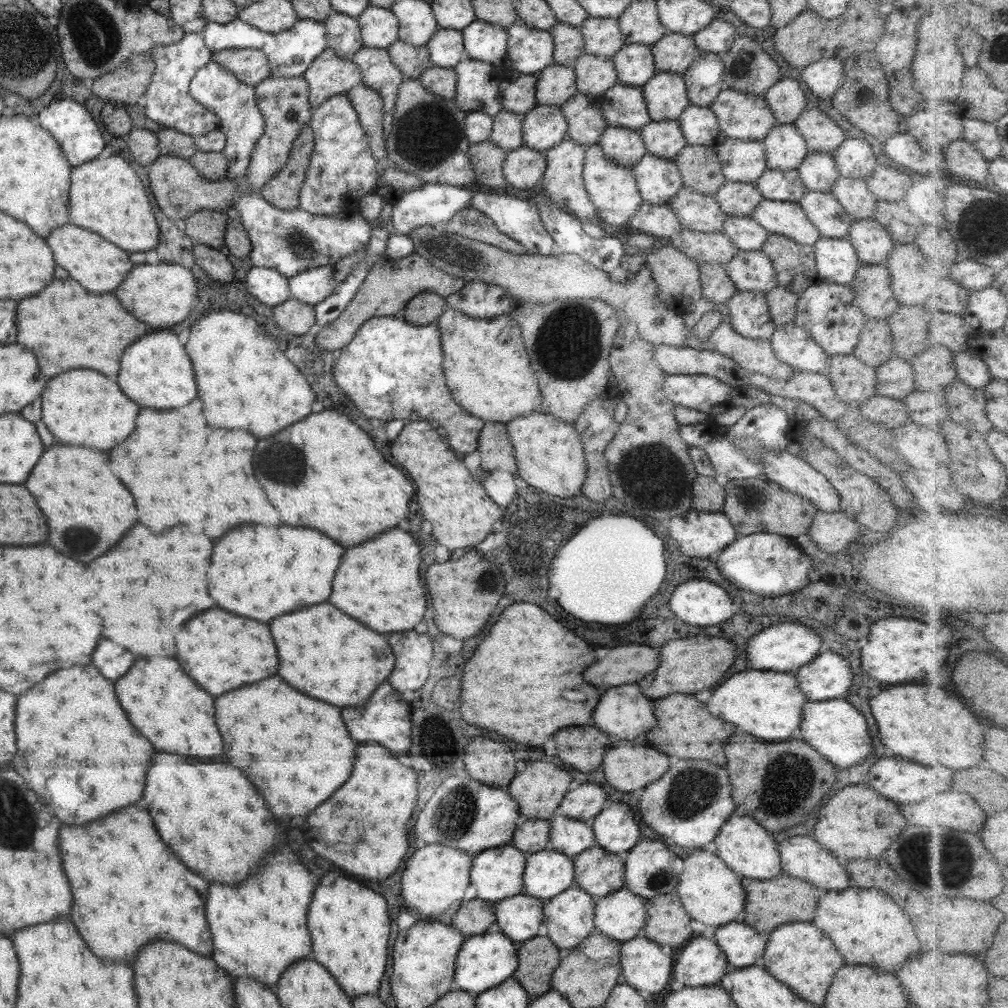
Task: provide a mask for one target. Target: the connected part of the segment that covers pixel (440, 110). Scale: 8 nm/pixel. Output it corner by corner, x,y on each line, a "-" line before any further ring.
404,78
398,86
398,94
393,109
392,128
384,140
387,158
406,175
421,178
425,183
467,186
476,176
467,158
470,142
464,133
465,113
456,109
453,100
437,97
423,89
418,79

